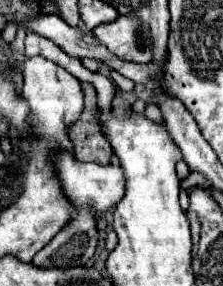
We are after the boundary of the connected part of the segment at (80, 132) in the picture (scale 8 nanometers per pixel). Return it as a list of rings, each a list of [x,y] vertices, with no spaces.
[[[82,83],[84,97],[86,97],[86,109],[76,125],[70,129],[70,137],[76,147],[76,159],[78,161],[94,161],[100,165],[108,165],[112,157],[112,147],[108,145],[108,139],[100,135],[100,129],[96,127],[94,119],[94,107],[96,107],[96,91],[90,83]]]

